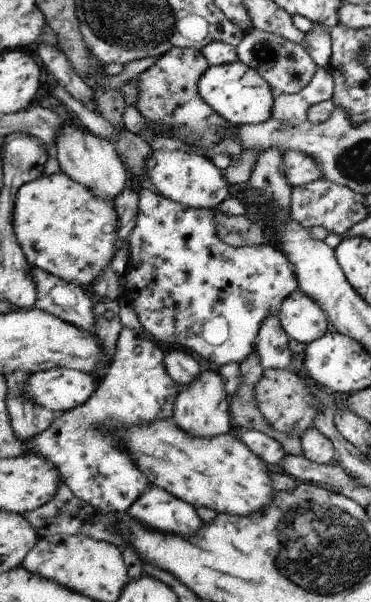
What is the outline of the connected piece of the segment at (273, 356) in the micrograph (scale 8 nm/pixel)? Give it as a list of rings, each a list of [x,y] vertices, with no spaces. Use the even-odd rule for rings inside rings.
[[[277,315],[264,320],[256,338],[255,348],[265,370],[284,369],[290,364],[293,352],[288,345],[289,339]]]

